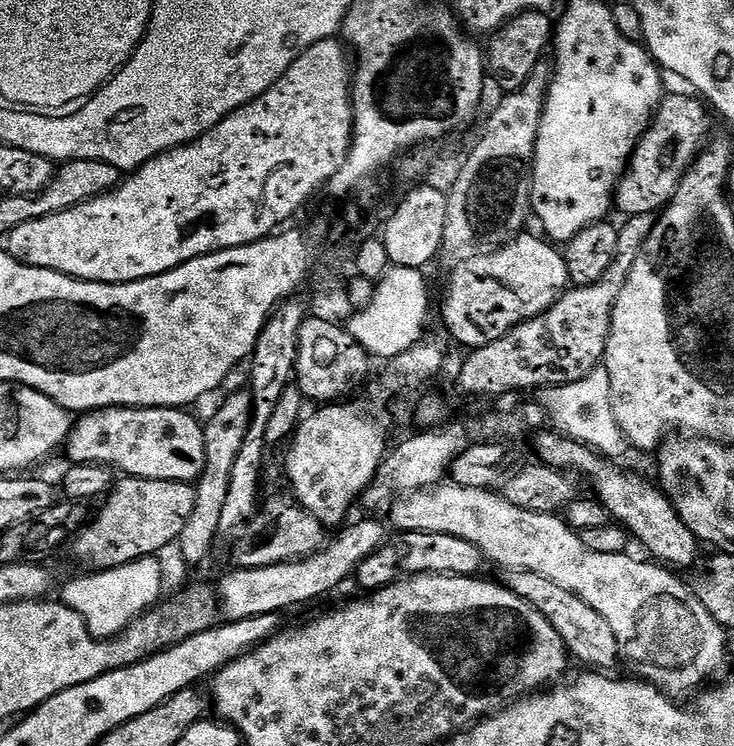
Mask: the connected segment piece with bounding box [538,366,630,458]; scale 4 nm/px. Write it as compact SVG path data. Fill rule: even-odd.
M603 366L595 368L578 382L559 384L556 388L541 388L538 396L540 407L548 413L551 427L559 435L586 444L605 458L624 458L620 456L630 452L630 445L618 426L618 418L614 418L610 374Z

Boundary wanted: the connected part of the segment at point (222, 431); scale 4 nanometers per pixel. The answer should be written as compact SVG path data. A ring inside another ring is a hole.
M249 391L236 392L230 395L205 423L204 441L206 442L206 462L203 474L197 480L194 511L190 514L190 521L182 530L178 541L178 549L183 558L196 566L202 563L210 554L215 540L218 540L218 525L222 518L223 504L229 493L230 478L234 460L241 450L242 441L249 428L249 419L252 417L252 398Z

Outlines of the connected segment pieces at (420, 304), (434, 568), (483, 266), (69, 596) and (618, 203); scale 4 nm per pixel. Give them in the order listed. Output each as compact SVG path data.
M389 268L388 272L375 285L376 293L372 301L364 309L353 311L346 321L348 333L368 351L369 357L376 356L384 362L391 362L394 357L401 356L415 344L425 339L424 327L428 324L428 284L424 281L425 273L419 268Z
M397 531L396 537L385 539L384 544L366 562L362 562L354 573L357 580L367 590L384 588L401 578L421 576L427 572L447 576L476 576L482 557L480 551L466 538L454 538L454 534L434 534L433 532Z
M521 234L515 240L495 249L491 254L472 254L448 276L448 285L444 288L444 301L440 312L444 315L444 324L448 332L464 347L464 350L485 348L490 342L518 326L524 320L540 316L569 287L568 271L563 251L555 243L539 235Z
M143 556L117 568L93 571L93 576L80 576L61 590L59 599L67 608L73 608L87 622L90 634L97 640L111 640L126 632L136 619L161 599L160 587L164 584L164 572L156 556Z
M668 94L661 100L660 109L653 116L644 137L636 143L628 167L616 181L614 208L617 213L621 212L621 217L659 213L662 206L672 200L680 179L700 154L706 142L704 138L708 134L709 109L703 99L692 96Z

